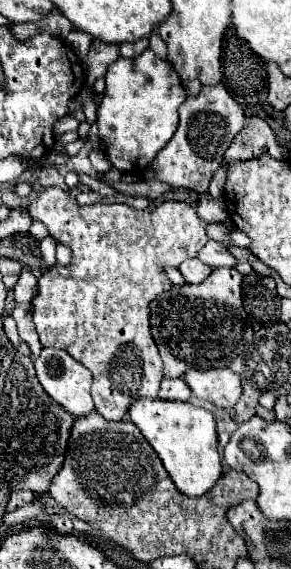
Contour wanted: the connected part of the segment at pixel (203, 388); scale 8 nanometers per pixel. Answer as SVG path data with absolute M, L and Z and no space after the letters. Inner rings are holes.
M188 369L182 379L190 391L216 407L234 407L242 395L240 377L230 369Z

